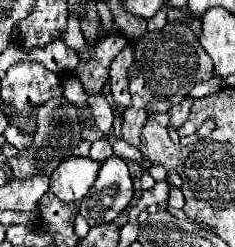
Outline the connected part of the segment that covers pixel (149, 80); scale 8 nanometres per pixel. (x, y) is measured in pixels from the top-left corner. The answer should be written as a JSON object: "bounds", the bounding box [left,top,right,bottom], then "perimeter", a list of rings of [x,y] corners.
{"bounds":[123,21,213,145],"perimeter":[[[167,21],[161,31],[147,31],[135,43],[135,61],[129,67],[129,93],[131,105],[123,111],[123,139],[131,145],[141,143],[141,129],[145,125],[145,107],[153,101],[167,99],[167,91],[175,91],[175,95],[187,97],[195,83],[207,81],[213,77],[213,61],[201,47],[197,35],[181,21]]]}

